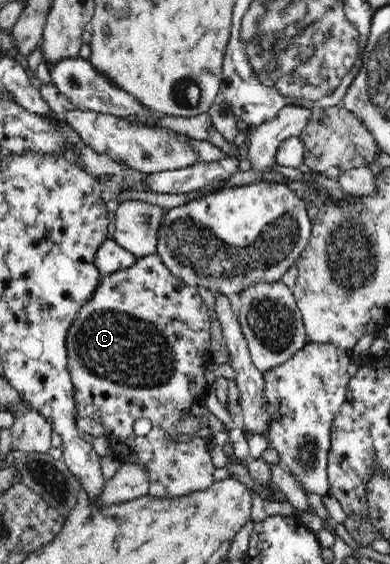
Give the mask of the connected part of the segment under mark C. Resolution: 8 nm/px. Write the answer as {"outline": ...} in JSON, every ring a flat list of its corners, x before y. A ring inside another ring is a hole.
{"outline":[[154,253,142,258,139,258,132,266,120,269,118,272,101,277,96,284,96,290,92,292,92,296,86,300,84,306,80,306,80,310,76,312,76,318,69,324,66,330,66,358,68,361,68,372,72,379,72,392,74,393,74,407,78,417,92,418,97,423,102,424,106,431,106,437,110,441,112,448,112,456,120,458,122,461,139,462,143,464,150,475,149,493,159,499,175,499,181,496,191,495,193,492,205,491,215,483,213,471,216,469,212,462,212,455,202,438,194,438,193,436,180,435,180,441,174,442,176,432,174,426,178,422,182,422,186,416,190,416,190,406,194,402,202,402,204,399,205,389,209,387,204,377,204,372,212,360,210,353,211,332,210,318,208,317,208,307,204,305,202,296,196,287,190,287,178,277,174,276,168,267,164,265,160,255],[140,418,145,418,150,421,151,428,145,436,138,436,134,433,134,423]]}

